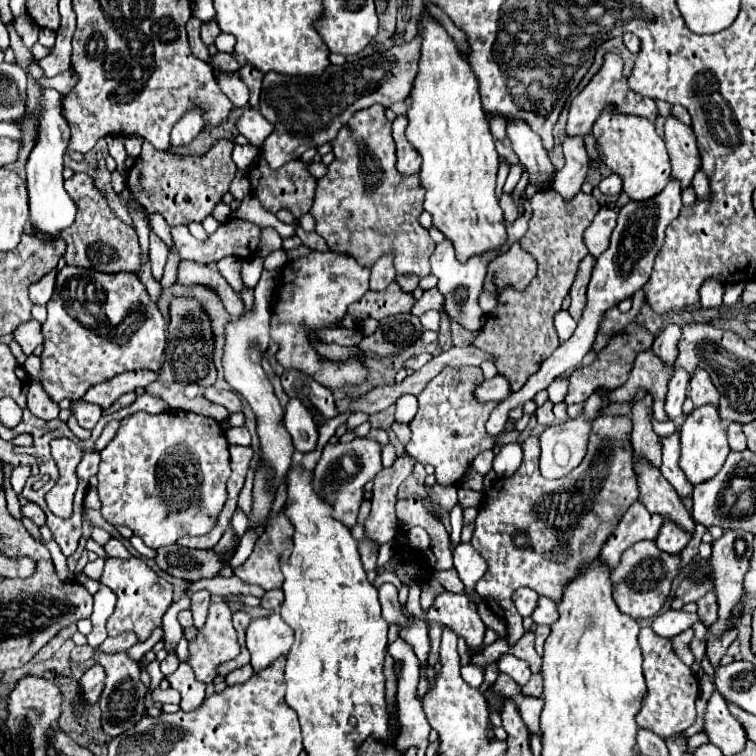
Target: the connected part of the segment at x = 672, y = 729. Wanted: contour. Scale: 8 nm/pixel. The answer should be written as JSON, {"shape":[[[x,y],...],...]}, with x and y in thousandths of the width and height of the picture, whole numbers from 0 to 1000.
{"shape":[[[852,829],[852,832],[847,832],[844,848],[849,856],[849,866],[852,866],[849,885],[852,885],[857,917],[849,927],[849,938],[841,946],[841,956],[852,964],[865,967],[873,975],[884,975],[884,972],[907,967],[921,951],[918,925],[923,919],[923,898],[915,893],[913,882],[905,880],[894,869],[894,864],[889,861],[889,853],[881,843],[873,843],[860,829]]]}

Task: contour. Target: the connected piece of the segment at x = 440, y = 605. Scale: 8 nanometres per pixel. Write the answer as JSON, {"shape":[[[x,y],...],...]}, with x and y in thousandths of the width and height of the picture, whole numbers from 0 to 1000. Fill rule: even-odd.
{"shape":[[[582,784],[566,806],[566,819],[595,829],[603,840],[616,845],[622,858],[635,861],[643,829],[632,816],[630,800],[614,784]]]}

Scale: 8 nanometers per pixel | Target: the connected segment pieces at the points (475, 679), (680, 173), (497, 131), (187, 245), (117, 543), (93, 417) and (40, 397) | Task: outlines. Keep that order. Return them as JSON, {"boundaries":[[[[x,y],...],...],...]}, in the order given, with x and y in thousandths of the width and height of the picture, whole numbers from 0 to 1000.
{"boundaries":[[[[619,877],[616,882],[611,882],[611,898],[614,898],[622,909],[632,909],[632,906],[638,903],[640,885],[643,885],[643,880],[627,880],[627,877]]],[[[881,155],[878,163],[878,189],[889,213],[889,231],[899,237],[902,250],[907,250],[926,221],[926,205],[921,194],[921,181],[915,168],[907,168],[894,155]]],[[[661,153],[651,156],[648,159],[648,173],[655,183],[667,185],[671,181],[668,157]]],[[[304,290],[304,292],[299,292],[296,298],[291,298],[283,308],[278,308],[272,319],[257,316],[257,313],[249,308],[249,303],[246,303],[243,298],[228,300],[228,303],[225,303],[225,311],[228,311],[228,329],[230,329],[241,343],[259,345],[259,348],[286,348],[286,345],[291,345],[294,340],[302,340],[302,337],[310,337],[310,340],[315,340],[315,343],[333,340],[333,337],[341,332],[344,306],[347,306],[344,298],[339,298],[339,295],[333,295],[333,292]]],[[[146,710],[143,718],[138,721],[138,729],[143,731],[143,737],[161,737],[161,739],[169,739],[169,726],[164,724],[164,718],[153,710]]],[[[103,530],[103,533],[95,533],[95,546],[103,554],[106,565],[122,567],[130,560],[130,554],[135,552],[135,538],[132,536],[124,536],[124,533]]],[[[42,501],[40,517],[37,517],[37,544],[42,544],[53,554],[74,554],[79,546],[77,533],[66,528],[66,522],[48,501]]]]}

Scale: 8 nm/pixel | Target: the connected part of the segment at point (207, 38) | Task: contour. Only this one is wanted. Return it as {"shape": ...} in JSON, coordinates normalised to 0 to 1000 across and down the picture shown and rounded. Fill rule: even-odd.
{"shape":[[[286,28],[270,30],[270,33],[267,33],[267,54],[270,54],[270,60],[278,62],[278,60],[283,57],[283,52],[286,52],[291,44],[294,44],[294,41],[291,41],[291,36],[288,36]]]}

